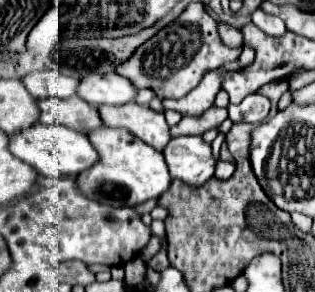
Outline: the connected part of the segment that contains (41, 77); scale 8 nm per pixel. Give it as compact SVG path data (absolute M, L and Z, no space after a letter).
M37 70L21 78L33 98L71 98L77 92L77 78L69 78L59 70Z

